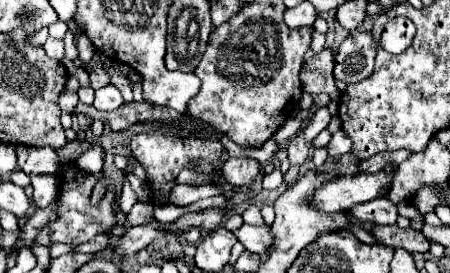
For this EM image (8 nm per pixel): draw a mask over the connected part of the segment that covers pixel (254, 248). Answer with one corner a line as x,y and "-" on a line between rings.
243,224
243,226
237,228
233,234
237,236
237,240
239,240
239,242
245,246
245,250
249,250
249,252
259,252
259,254
261,254
261,252
265,252
265,250
271,246
271,242
273,242
273,234
271,234
271,230
269,230
267,224
261,226
261,228

